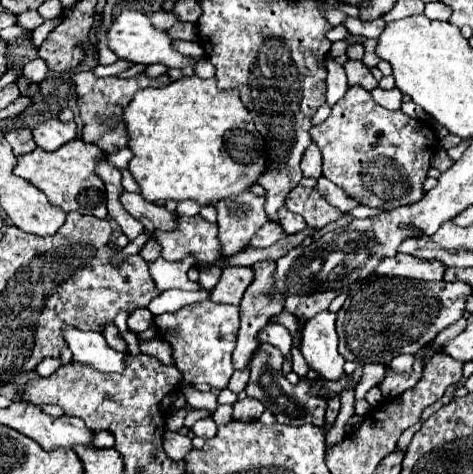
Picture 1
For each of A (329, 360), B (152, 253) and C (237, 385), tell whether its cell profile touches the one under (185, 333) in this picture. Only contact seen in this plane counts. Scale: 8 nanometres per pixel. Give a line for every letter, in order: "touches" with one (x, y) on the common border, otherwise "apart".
A: apart
B: apart
C: touches (229, 378)

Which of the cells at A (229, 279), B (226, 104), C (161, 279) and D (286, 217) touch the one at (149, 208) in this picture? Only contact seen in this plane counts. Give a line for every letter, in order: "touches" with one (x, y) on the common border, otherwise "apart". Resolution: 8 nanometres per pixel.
A: apart
B: touches (147, 200)
C: apart
D: apart

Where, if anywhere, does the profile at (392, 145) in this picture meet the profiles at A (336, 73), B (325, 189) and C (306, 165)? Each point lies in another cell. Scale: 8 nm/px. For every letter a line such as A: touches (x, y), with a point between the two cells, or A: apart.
A: touches (341, 98)
B: touches (342, 188)
C: touches (321, 155)

